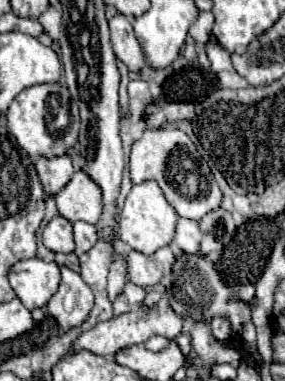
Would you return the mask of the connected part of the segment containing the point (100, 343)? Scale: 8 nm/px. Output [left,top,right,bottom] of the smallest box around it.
[70,307,182,355]

